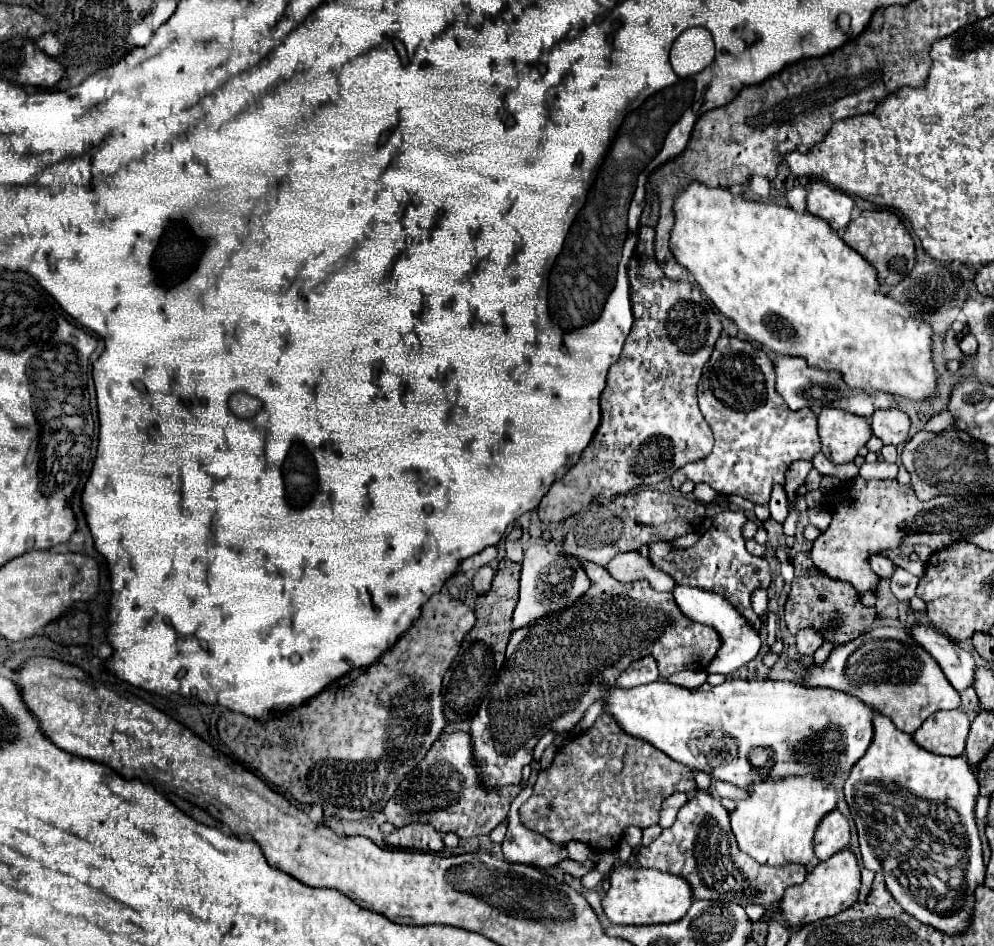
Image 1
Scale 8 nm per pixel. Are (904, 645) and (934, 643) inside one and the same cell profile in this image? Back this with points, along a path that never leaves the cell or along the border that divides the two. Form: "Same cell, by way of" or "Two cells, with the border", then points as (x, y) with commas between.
Two cells, with the border (908, 629), (915, 643), (922, 646), (930, 654), (939, 664), (939, 667), (941, 667), (941, 671), (945, 674), (947, 681), (960, 692)

